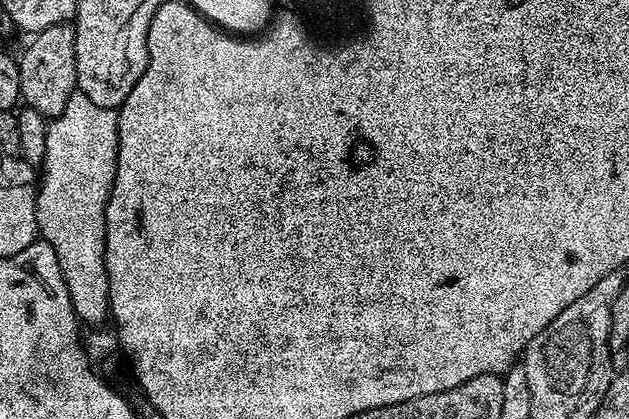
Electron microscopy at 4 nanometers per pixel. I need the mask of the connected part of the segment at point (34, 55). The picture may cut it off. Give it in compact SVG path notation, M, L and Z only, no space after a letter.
M67 22L56 24L54 27L48 27L35 34L29 41L31 41L30 45L18 59L19 75L22 80L21 100L29 108L37 109L45 118L51 119L62 113L66 103L69 102L70 95L78 89L75 26Z

